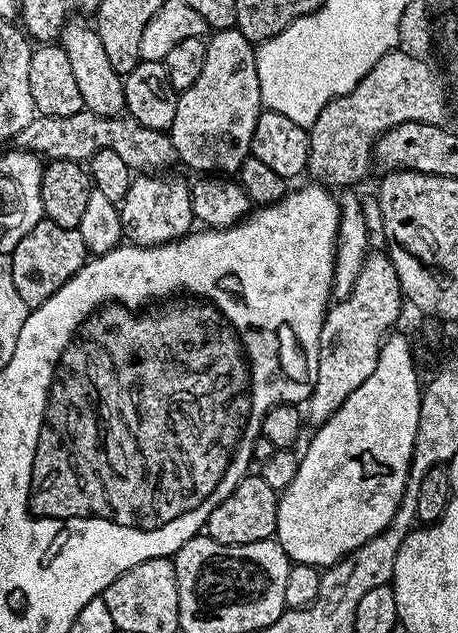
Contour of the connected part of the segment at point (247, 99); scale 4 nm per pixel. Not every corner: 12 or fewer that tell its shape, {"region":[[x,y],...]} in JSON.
{"region":[[214,31],[168,132],[194,173],[237,173],[263,110],[255,44]]}

